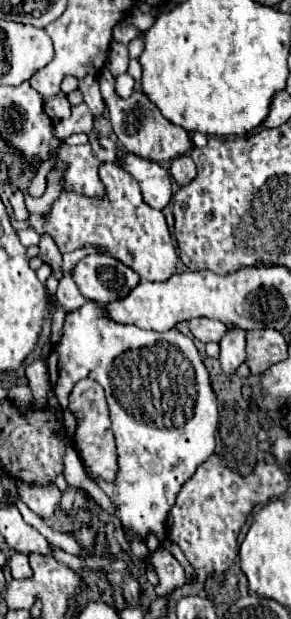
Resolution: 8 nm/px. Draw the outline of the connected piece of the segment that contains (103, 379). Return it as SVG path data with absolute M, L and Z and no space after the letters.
M88 300L80 310L66 316L64 334L58 346L54 346L48 356L48 374L64 414L68 396L78 380L92 378L106 390L112 430L118 446L118 476L116 480L106 482L102 478L96 478L88 468L86 474L108 494L108 498L116 506L116 516L120 518L122 526L142 536L154 532L162 542L166 534L164 530L168 512L174 506L182 484L192 478L196 468L206 462L208 456L212 456L216 446L218 400L210 386L208 370L202 364L200 352L194 342L176 328L168 332L152 332L142 330L134 324L118 324L106 314L102 306Z

